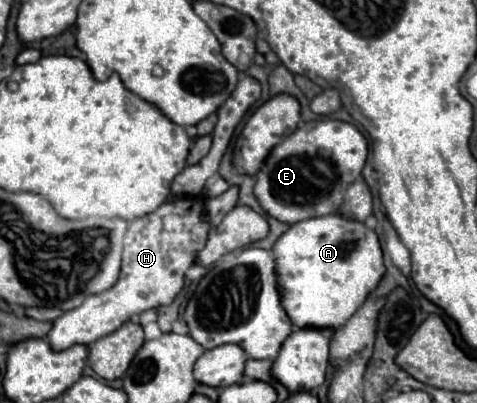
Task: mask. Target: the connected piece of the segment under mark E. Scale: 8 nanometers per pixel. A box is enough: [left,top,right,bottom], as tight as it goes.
[255,119,367,225]

